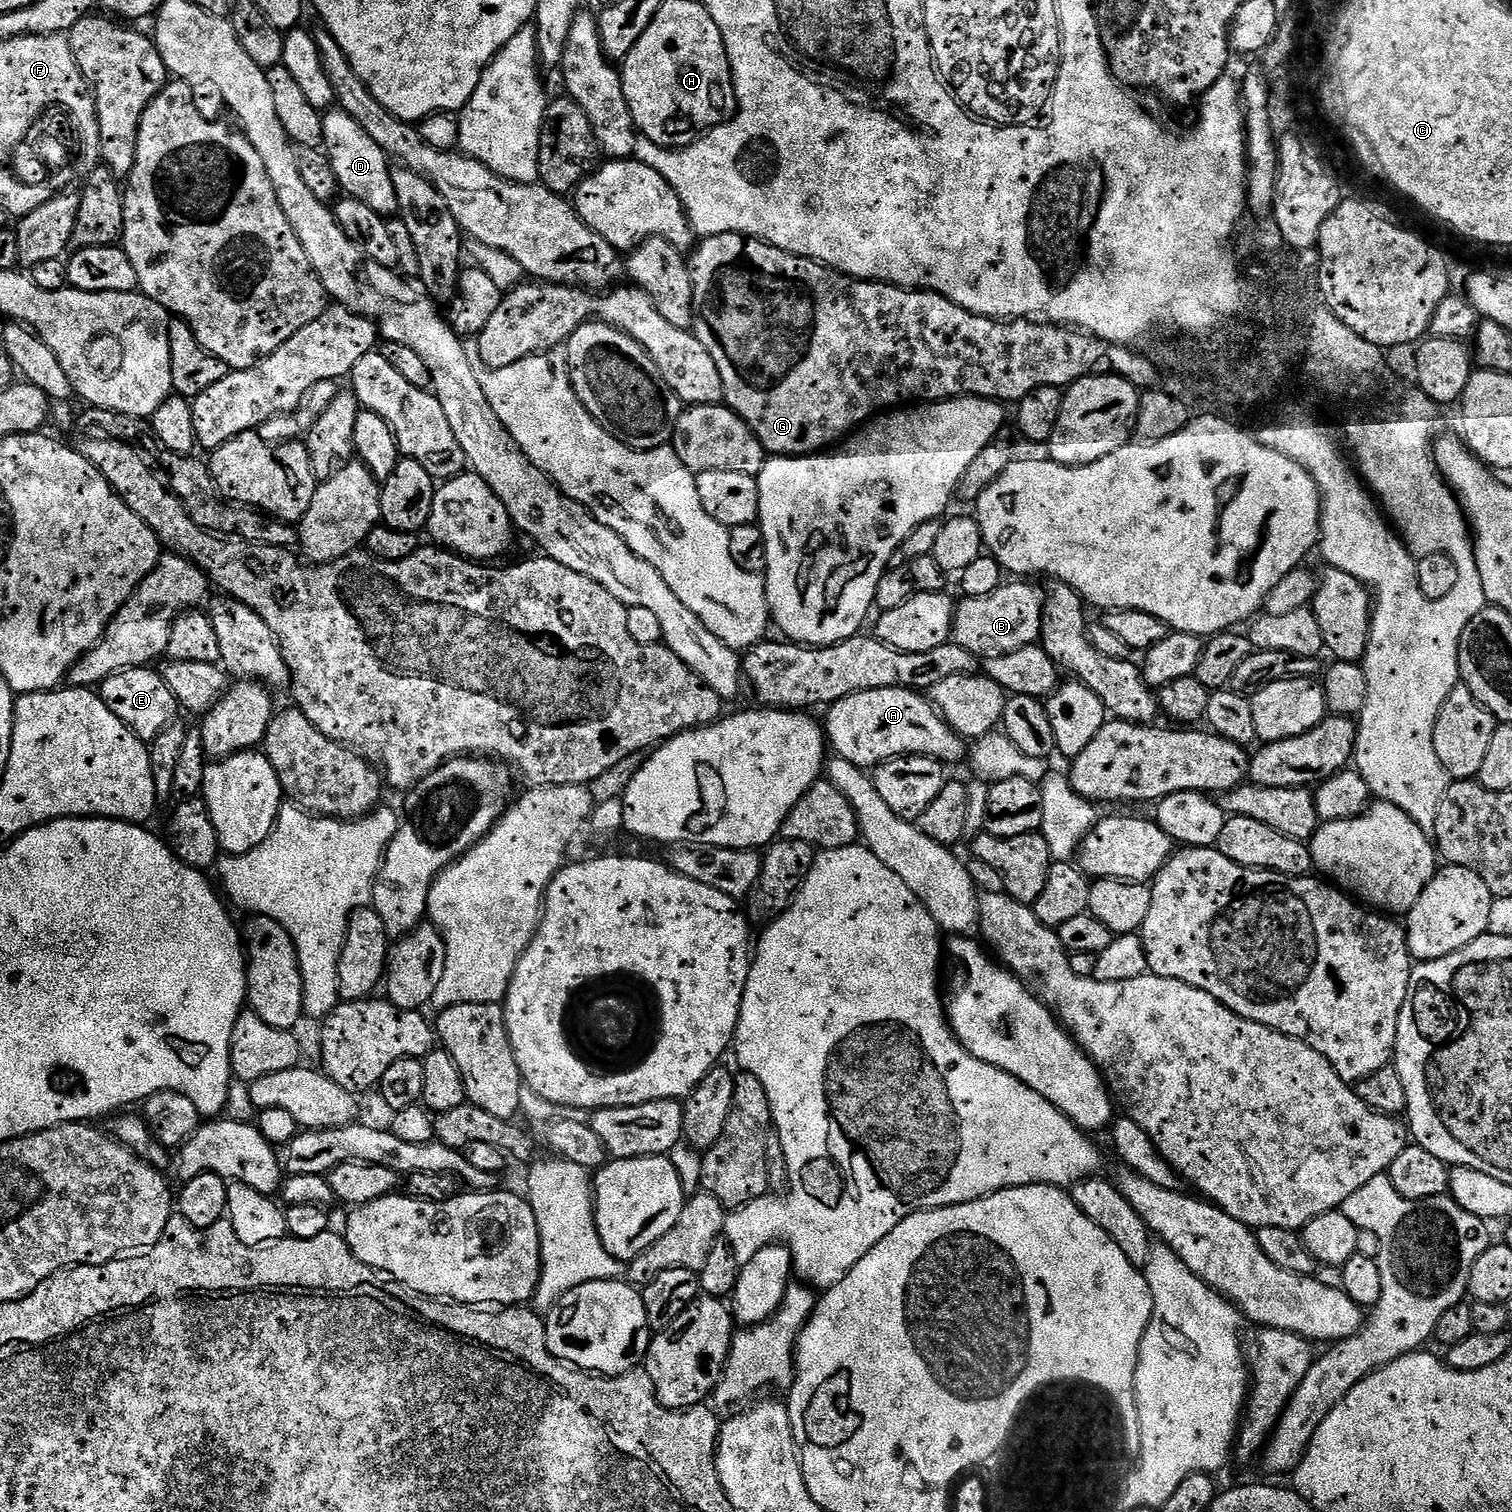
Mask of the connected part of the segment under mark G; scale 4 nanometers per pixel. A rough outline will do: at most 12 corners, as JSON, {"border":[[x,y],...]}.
{"border":[[695,245],[694,334],[772,456],[877,414],[1018,402],[1109,345]]}

